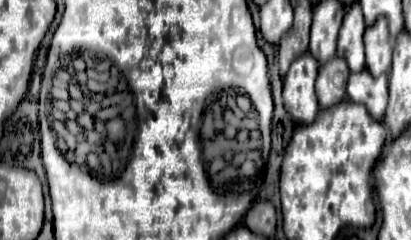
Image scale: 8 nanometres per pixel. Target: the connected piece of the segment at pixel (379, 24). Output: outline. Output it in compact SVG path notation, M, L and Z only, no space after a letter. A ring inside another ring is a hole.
M380 17L372 27L364 33L366 45L366 69L370 75L378 77L390 73L392 67L392 47L388 43L388 23L386 17Z

